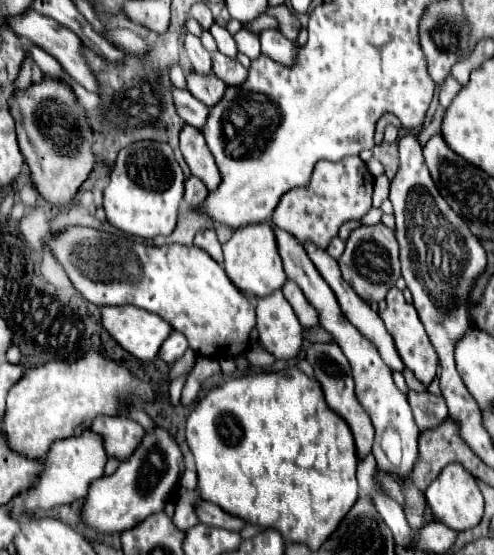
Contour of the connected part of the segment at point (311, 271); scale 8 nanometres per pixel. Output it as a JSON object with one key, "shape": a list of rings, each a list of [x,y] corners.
{"shape":[[[273,226],[273,230],[275,230],[277,250],[281,254],[285,274],[301,288],[301,292],[305,294],[305,298],[309,300],[309,304],[319,312],[321,326],[335,338],[335,342],[341,346],[343,354],[347,356],[347,360],[351,364],[357,400],[361,402],[361,406],[365,408],[365,412],[369,414],[369,418],[371,418],[371,422],[375,426],[373,456],[377,460],[377,468],[383,474],[389,474],[395,480],[403,482],[403,486],[405,486],[405,504],[403,504],[403,510],[405,510],[405,516],[407,516],[409,526],[413,530],[419,530],[419,528],[423,528],[427,524],[423,494],[411,482],[411,472],[413,472],[413,466],[417,464],[417,458],[419,458],[419,444],[417,444],[419,428],[415,424],[415,418],[413,418],[411,406],[407,402],[407,396],[401,394],[397,390],[397,386],[393,384],[391,370],[389,370],[389,366],[385,366],[385,362],[377,354],[377,348],[343,316],[343,312],[341,312],[341,308],[339,308],[339,304],[337,304],[337,300],[333,296],[333,290],[327,286],[327,282],[323,280],[323,276],[317,272],[317,268],[309,260],[303,244],[297,242],[297,238],[293,238],[293,234],[289,234],[289,232],[285,232],[285,230],[277,228],[277,226]]]}

